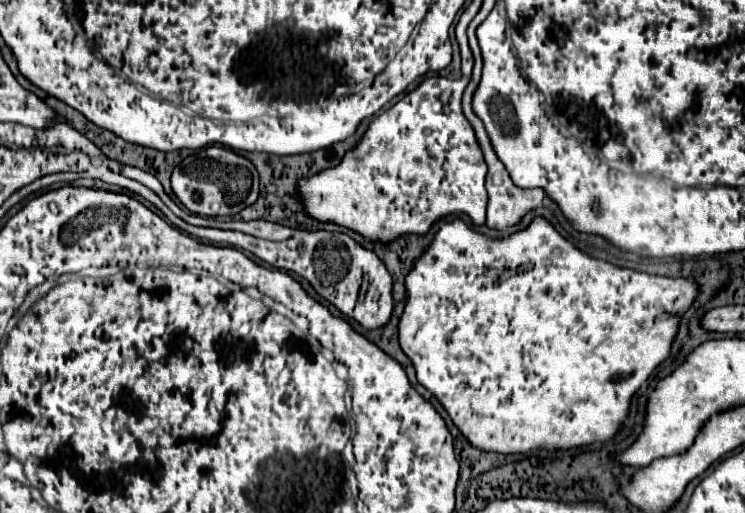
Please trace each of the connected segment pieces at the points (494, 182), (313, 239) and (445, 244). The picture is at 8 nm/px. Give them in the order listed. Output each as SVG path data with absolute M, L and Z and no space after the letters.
M475 69L471 81L469 81L467 89L465 89L461 107L463 107L463 111L465 111L465 117L469 119L469 123L471 123L473 131L475 131L475 135L477 135L479 147L481 147L481 151L483 151L483 155L485 155L485 163L487 163L487 167L489 167L489 173L487 173L489 205L487 205L487 223L485 223L485 225L487 225L489 229L505 231L505 229L509 229L509 227L519 225L521 219L523 219L529 211L537 209L537 207L541 205L541 201L543 201L545 195L543 195L543 191L525 191L525 189L517 189L517 187L511 183L511 177L509 177L507 169L503 167L503 163L497 159L497 155L495 155L495 151L493 151L493 147L491 147L491 143L489 143L489 137L487 137L487 133L485 133L485 129L483 129L483 123L481 123L481 121L475 117L475 113L471 111L471 97L473 97L473 91L477 89L477 85L479 85L479 79L481 79L481 71Z
M299 229L297 237L291 237L287 241L265 241L265 239L249 237L237 231L221 231L215 239L221 245L245 249L275 269L293 271L301 275L323 299L327 299L343 315L355 319L361 327L369 331L385 327L391 317L393 299L391 299L391 275L387 267L381 263L381 259L373 251L361 247L345 233L339 233L339 231L337 233L333 231L309 233Z
M537 217L525 231L517 231L503 239L489 239L477 231L471 231L461 219L445 223L435 235L435 241L429 245L429 249L415 261L415 267L407 275L405 285L407 303L405 313L399 321L401 349L413 361L419 383L441 401L457 429L473 443L473 447L493 453L527 453L539 447L569 449L613 437L629 413L629 401L633 393L669 355L679 315L685 313L697 297L697 283L693 279L655 277L591 259L589 255L575 249L567 239L563 239L541 217Z

